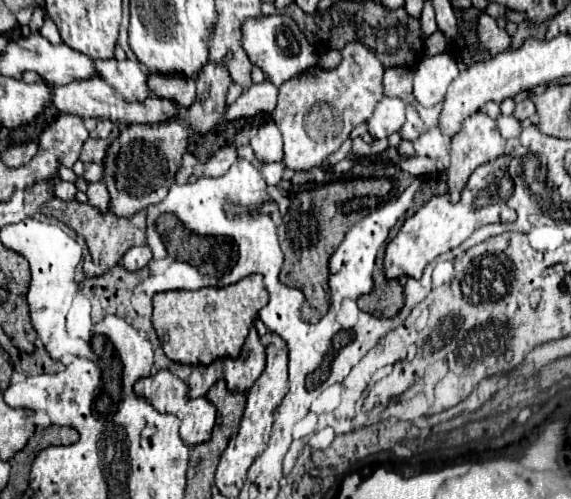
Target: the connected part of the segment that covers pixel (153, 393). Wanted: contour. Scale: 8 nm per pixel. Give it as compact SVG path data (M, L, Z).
M162 369L150 377L144 377L134 385L134 393L138 397L146 399L158 413L172 413L182 421L180 437L186 445L200 445L210 437L210 431L214 427L214 421L216 421L216 409L204 397L188 399L186 391L188 391L188 385L184 381L180 381L178 377L174 377L168 369Z

